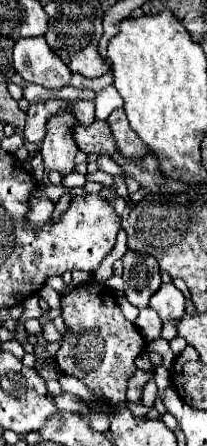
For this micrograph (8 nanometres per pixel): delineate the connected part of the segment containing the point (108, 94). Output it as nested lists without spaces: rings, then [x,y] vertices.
[[[110,85],[102,89],[96,97],[96,119],[108,119],[108,115],[122,107],[122,97],[116,93],[116,89]]]

